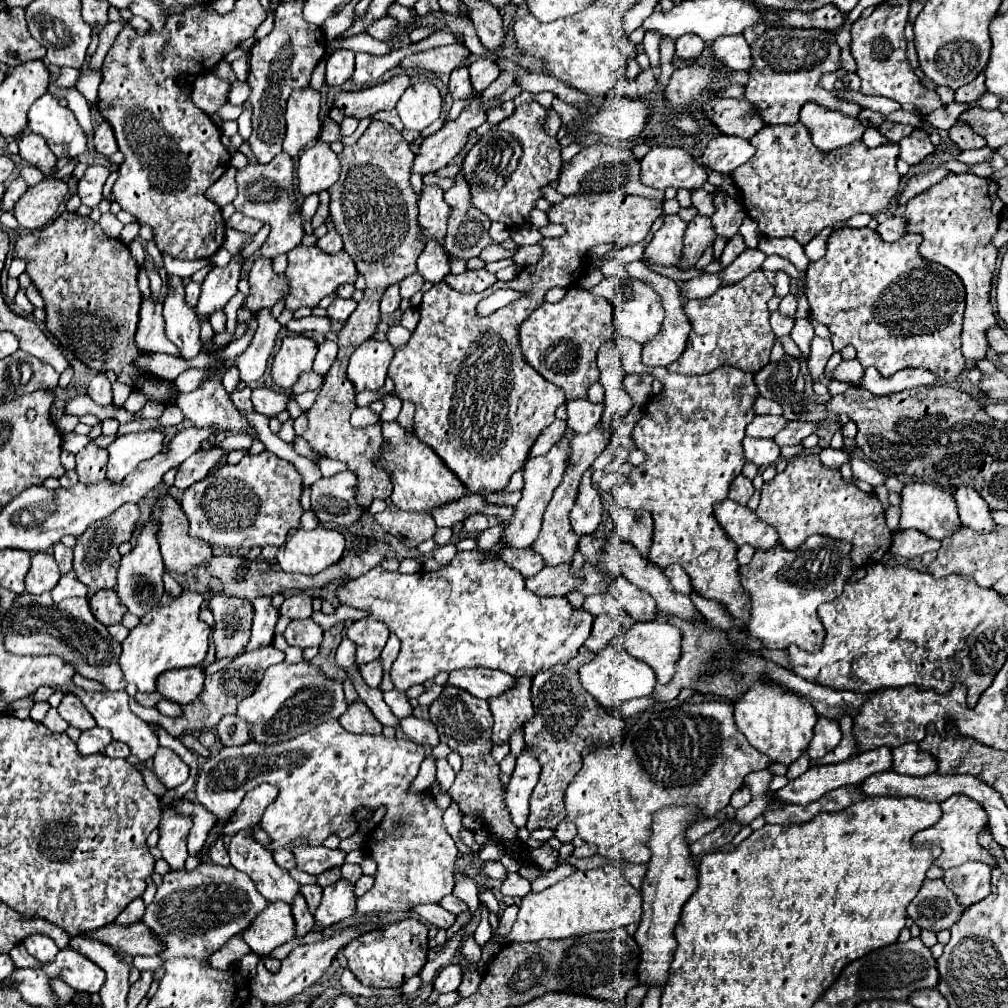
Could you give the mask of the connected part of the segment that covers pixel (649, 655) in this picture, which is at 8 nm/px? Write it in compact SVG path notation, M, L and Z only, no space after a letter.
M637 622L624 633L626 651L650 665L658 683L674 677L676 661L682 653L682 633L670 623Z

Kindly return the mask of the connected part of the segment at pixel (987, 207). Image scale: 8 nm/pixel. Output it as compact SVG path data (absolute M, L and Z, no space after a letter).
M950 173L942 183L930 187L928 191L924 191L924 193L916 195L914 199L910 199L906 203L906 211L904 211L904 217L908 221L906 223L906 231L920 233L924 237L924 241L920 245L920 255L926 261L940 263L940 265L948 267L950 271L954 271L962 279L962 283L966 287L962 355L964 355L966 363L972 363L972 365L976 365L978 361L986 359L986 351L990 349L988 339L986 339L986 329L996 325L996 317L994 317L994 311L992 311L992 305L990 305L990 283L992 283L998 251L990 243L990 239L998 229L1002 209L1004 209L1004 203L998 197L998 183L996 181L982 179L982 177L976 177L976 175L970 175L970 173L962 173L962 175Z

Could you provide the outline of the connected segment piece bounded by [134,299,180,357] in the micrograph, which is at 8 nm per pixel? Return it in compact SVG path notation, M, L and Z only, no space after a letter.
M152 299L142 301L140 307L140 321L136 329L136 347L144 353L168 353L180 357L180 351L174 343L168 341L164 335L164 317L162 317L162 303L156 303Z

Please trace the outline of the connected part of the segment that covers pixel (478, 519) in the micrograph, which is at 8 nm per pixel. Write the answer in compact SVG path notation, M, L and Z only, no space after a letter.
M470 515L468 519L464 519L464 523L462 523L462 531L466 533L466 535L474 535L474 533L480 533L480 531L484 531L484 529L488 529L488 527L494 527L494 525L498 525L498 523L502 523L500 519L496 519L496 517L490 517L490 515Z

